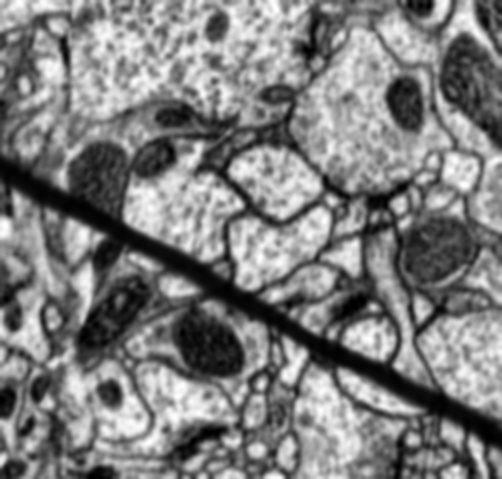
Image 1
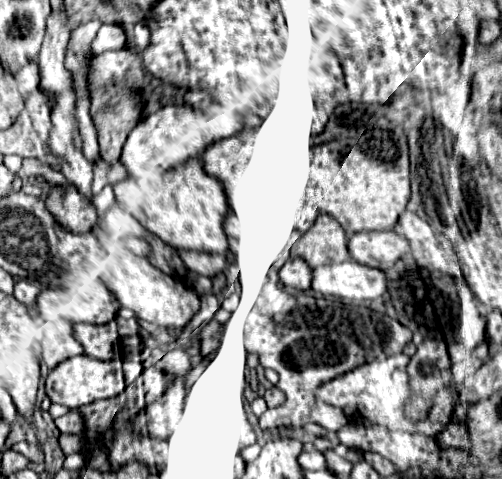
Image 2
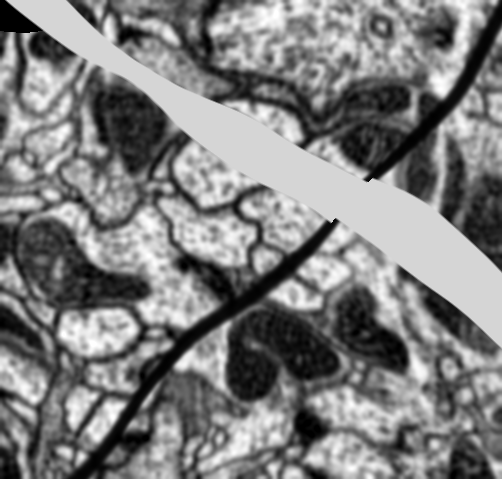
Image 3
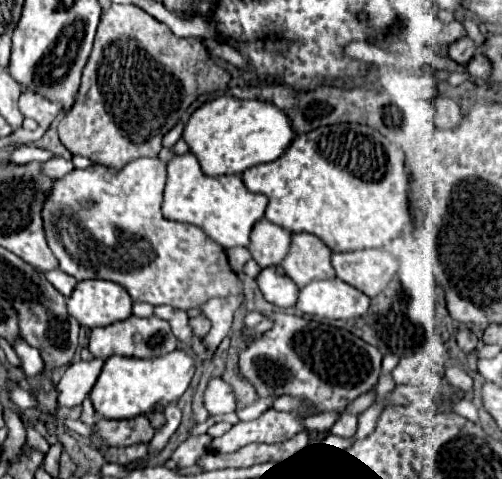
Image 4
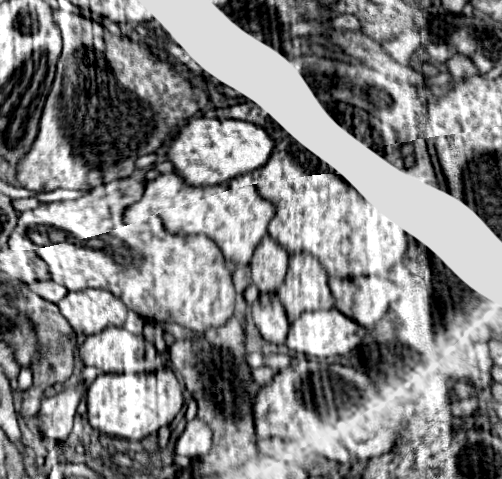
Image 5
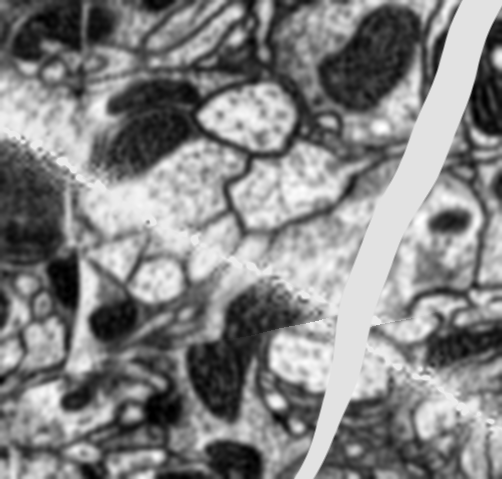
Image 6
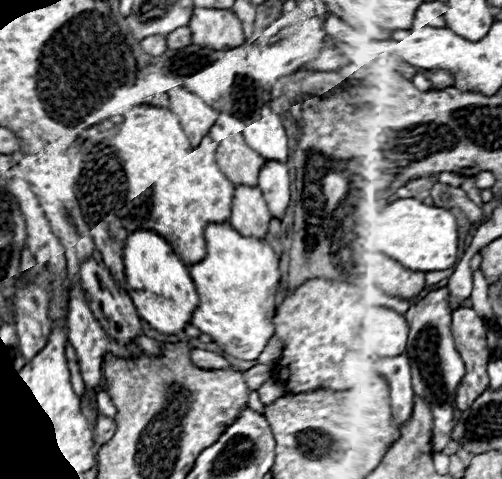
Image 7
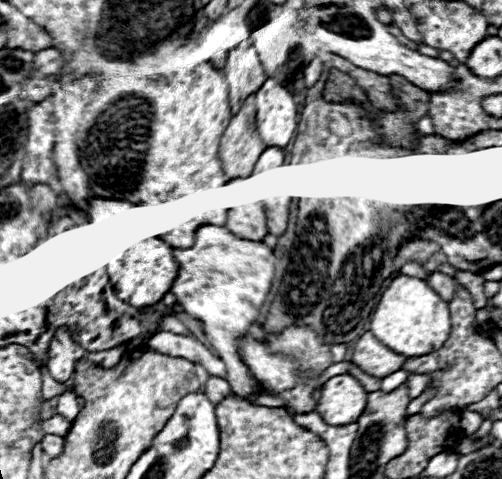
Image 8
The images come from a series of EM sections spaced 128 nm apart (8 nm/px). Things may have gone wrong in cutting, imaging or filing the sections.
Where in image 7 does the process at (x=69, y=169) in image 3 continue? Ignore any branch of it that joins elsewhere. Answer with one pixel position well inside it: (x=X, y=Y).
(x=170, y=408)

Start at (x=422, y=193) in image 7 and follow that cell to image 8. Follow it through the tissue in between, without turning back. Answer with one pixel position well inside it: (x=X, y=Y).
(x=432, y=257)

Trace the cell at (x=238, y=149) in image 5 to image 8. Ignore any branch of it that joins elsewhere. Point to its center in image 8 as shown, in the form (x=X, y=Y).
(x=141, y=266)

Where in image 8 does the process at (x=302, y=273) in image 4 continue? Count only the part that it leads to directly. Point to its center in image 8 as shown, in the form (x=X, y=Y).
(x=239, y=140)

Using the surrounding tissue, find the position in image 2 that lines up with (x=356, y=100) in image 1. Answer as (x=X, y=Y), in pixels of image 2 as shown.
(x=88, y=94)

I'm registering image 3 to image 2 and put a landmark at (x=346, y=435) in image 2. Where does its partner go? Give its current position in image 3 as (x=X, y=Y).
(x=289, y=459)

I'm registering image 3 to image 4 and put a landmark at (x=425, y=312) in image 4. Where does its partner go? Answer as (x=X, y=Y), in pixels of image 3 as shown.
(x=394, y=325)

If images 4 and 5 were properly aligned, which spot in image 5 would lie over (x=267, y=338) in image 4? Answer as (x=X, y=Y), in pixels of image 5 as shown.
(x=254, y=379)

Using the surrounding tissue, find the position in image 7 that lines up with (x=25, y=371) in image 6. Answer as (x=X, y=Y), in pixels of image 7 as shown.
(x=244, y=3)

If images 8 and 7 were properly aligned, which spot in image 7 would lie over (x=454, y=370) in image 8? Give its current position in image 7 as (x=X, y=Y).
(x=468, y=271)

